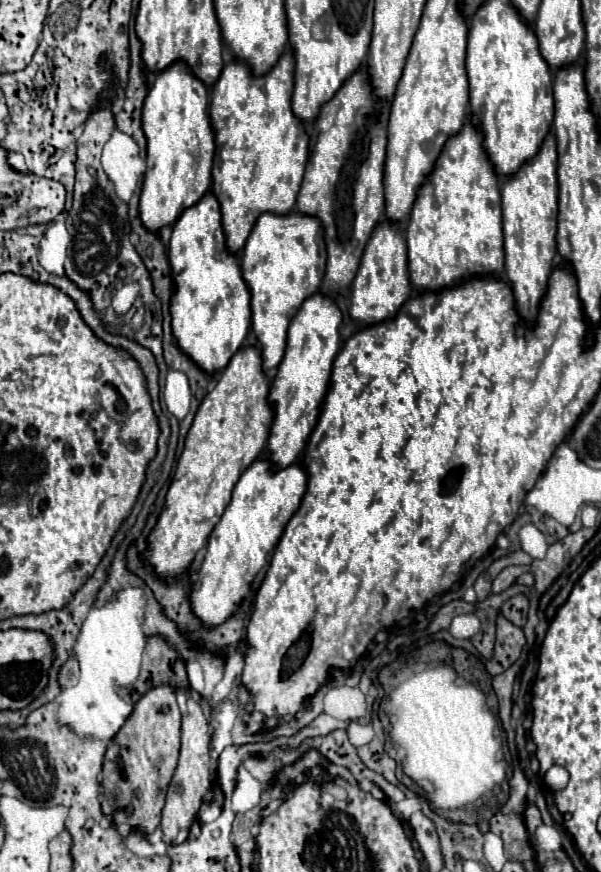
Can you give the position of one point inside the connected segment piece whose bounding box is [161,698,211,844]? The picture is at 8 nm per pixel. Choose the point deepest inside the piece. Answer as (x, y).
(190, 783)

